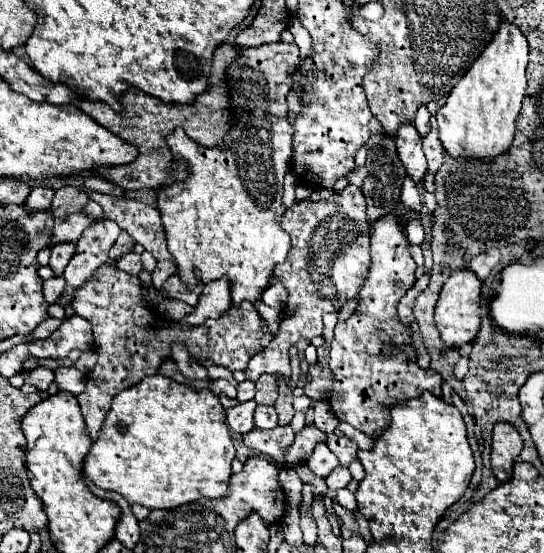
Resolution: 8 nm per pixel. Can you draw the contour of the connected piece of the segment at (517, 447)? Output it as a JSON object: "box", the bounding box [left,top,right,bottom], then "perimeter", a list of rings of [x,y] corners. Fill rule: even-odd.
{"box":[491,423,523,483],"perimeter":[[[497,423],[493,427],[491,443],[491,471],[503,483],[511,479],[513,463],[523,449],[523,439],[511,423]]]}

